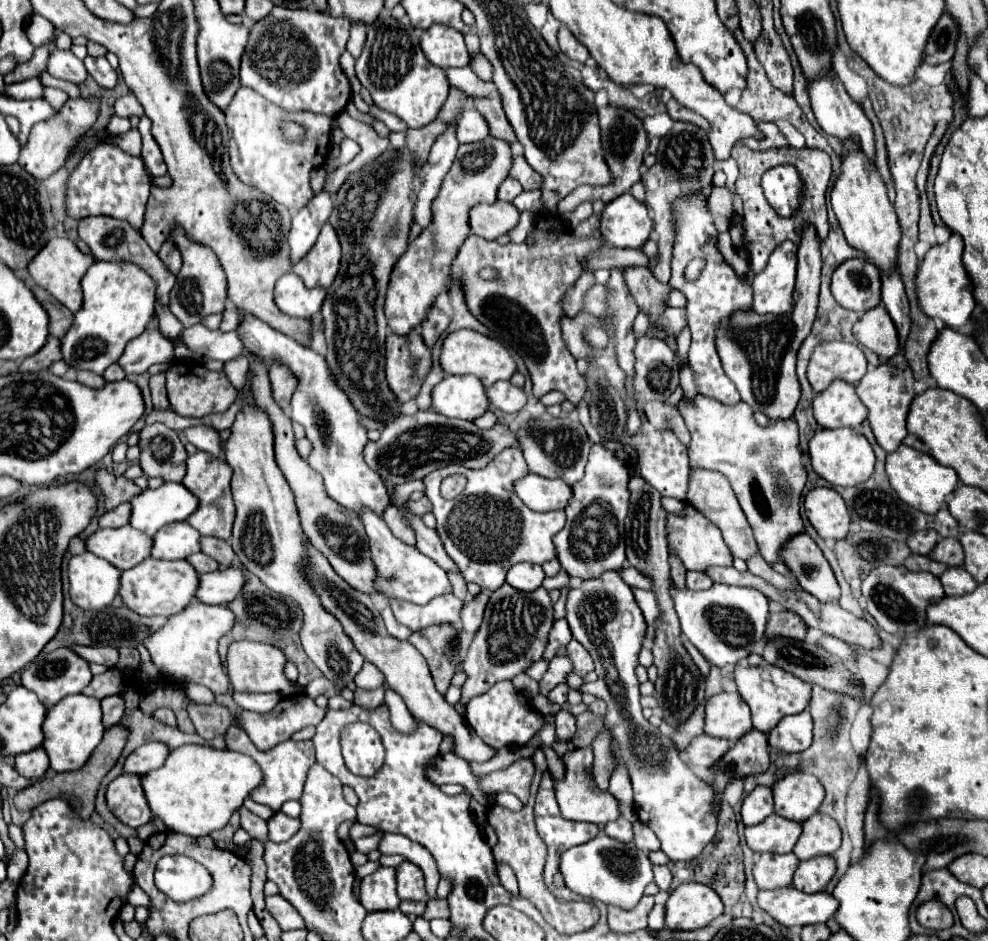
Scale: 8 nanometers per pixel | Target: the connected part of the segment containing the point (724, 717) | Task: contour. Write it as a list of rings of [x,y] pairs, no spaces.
[[[738,692],[716,694],[706,704],[706,726],[704,732],[708,736],[726,738],[736,742],[740,736],[752,730],[750,708],[742,700]]]

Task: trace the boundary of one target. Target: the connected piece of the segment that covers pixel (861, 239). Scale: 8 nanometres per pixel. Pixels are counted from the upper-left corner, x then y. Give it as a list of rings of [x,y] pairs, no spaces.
[[[856,140],[844,142],[842,152],[842,170],[832,186],[832,210],[844,230],[844,236],[850,246],[864,250],[866,258],[876,264],[880,270],[888,272],[896,264],[896,248],[900,242],[900,226],[896,220],[896,212],[886,196],[886,184],[868,156],[864,156],[860,144]]]

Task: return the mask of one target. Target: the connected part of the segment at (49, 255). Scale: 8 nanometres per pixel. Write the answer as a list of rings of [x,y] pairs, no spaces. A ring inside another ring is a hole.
[[[52,238],[38,256],[28,264],[28,274],[34,278],[34,282],[48,290],[58,302],[62,302],[70,312],[78,312],[82,308],[82,288],[80,280],[86,274],[86,270],[92,266],[94,258],[90,254],[84,254],[72,240],[68,238]]]

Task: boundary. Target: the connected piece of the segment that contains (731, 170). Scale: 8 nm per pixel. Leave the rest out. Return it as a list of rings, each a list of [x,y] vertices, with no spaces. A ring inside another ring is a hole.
[[[730,158],[728,162],[724,160],[724,162],[718,162],[718,166],[726,172],[726,176],[728,176],[728,180],[726,180],[726,188],[728,190],[734,190],[734,182],[736,182],[736,178],[738,178],[738,166],[736,166],[736,162]]]

